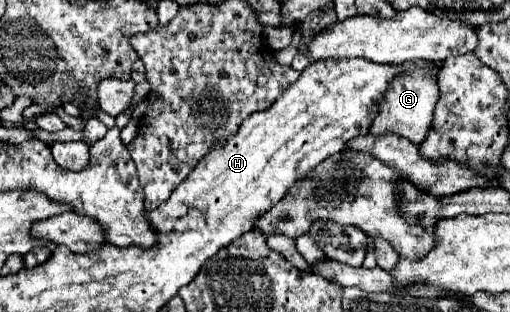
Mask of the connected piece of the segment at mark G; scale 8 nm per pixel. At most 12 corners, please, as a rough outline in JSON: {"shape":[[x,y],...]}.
{"shape":[[431,68],[395,76],[373,134],[421,144],[439,98]]}

